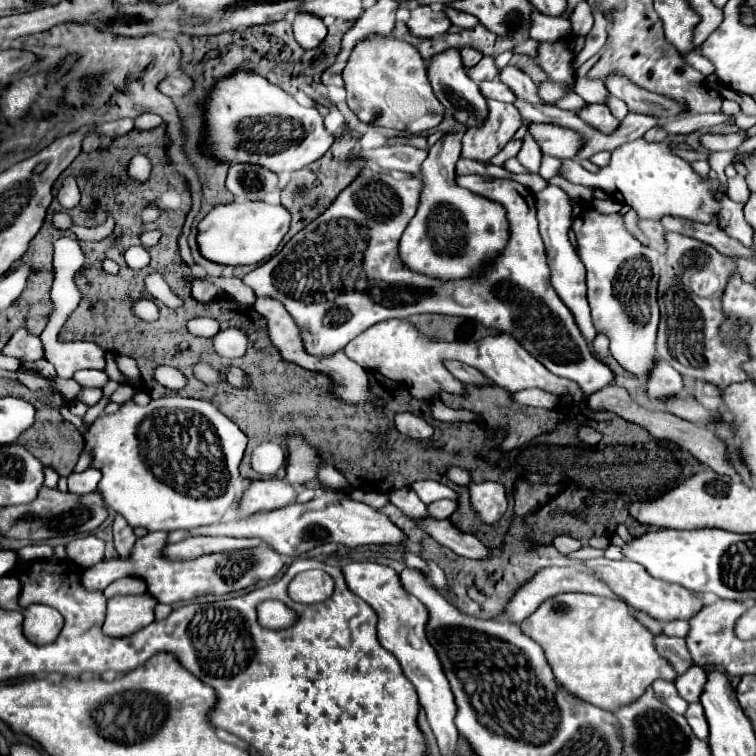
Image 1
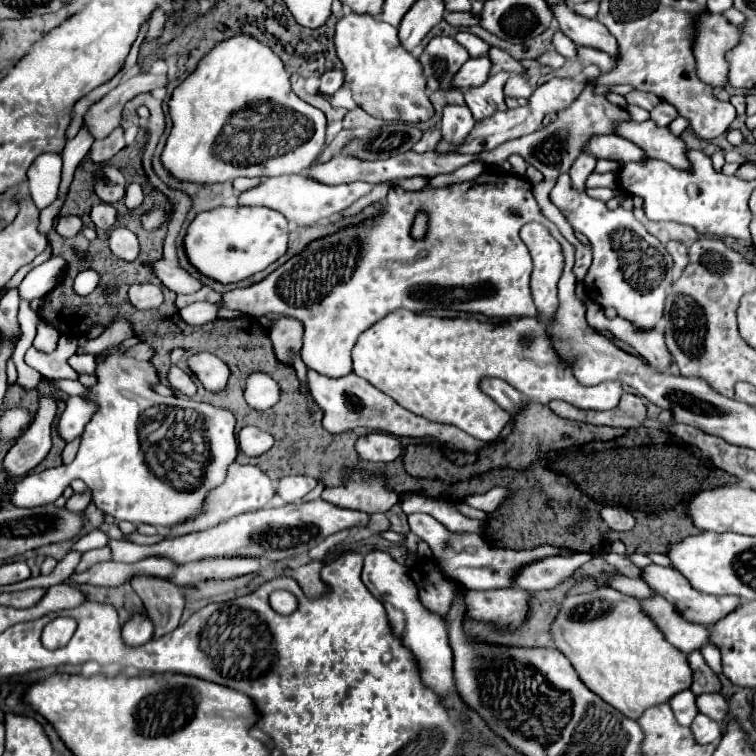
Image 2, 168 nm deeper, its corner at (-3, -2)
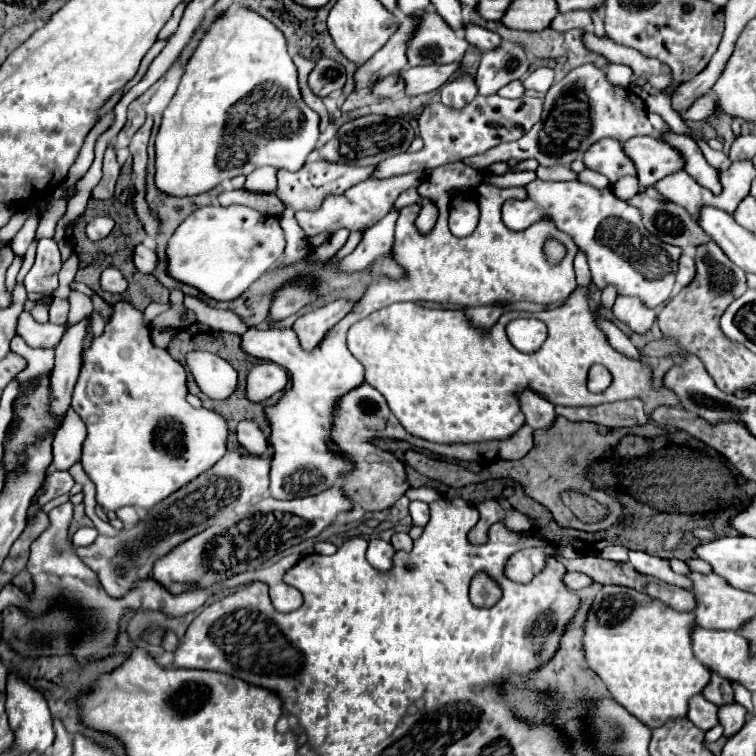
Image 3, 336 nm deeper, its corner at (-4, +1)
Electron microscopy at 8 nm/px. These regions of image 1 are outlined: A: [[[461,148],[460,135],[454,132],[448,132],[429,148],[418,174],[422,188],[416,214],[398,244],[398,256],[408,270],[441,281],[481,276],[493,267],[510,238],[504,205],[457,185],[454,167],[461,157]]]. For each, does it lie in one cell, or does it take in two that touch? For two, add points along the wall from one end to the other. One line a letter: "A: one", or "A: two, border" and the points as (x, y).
A: one

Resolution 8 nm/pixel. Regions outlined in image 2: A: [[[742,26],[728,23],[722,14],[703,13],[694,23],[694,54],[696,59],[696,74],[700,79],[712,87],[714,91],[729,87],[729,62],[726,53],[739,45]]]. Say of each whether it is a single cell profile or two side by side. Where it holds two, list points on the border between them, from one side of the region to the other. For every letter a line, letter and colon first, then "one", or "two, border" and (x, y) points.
A: one

